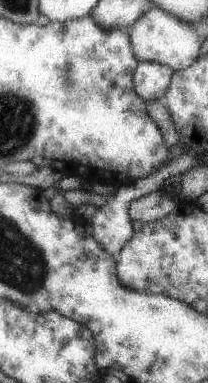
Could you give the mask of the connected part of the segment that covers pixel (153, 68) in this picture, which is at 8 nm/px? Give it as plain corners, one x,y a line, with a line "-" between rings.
138,62
133,74
133,90
143,100
158,100
165,95
174,71
157,62

